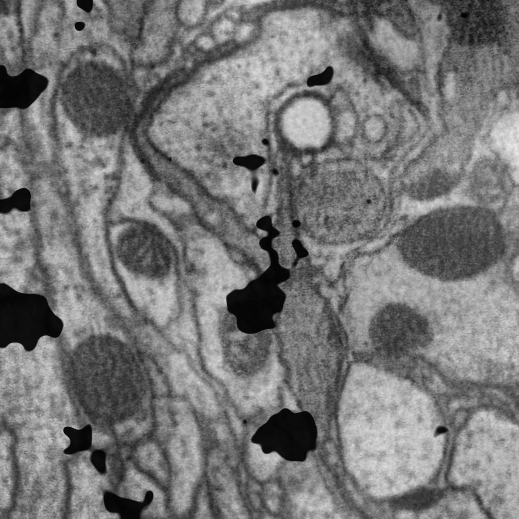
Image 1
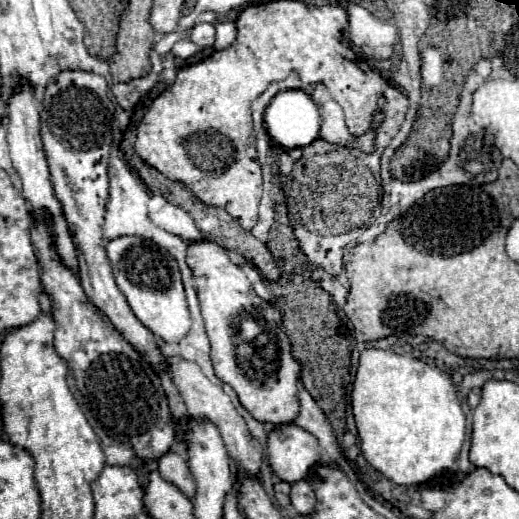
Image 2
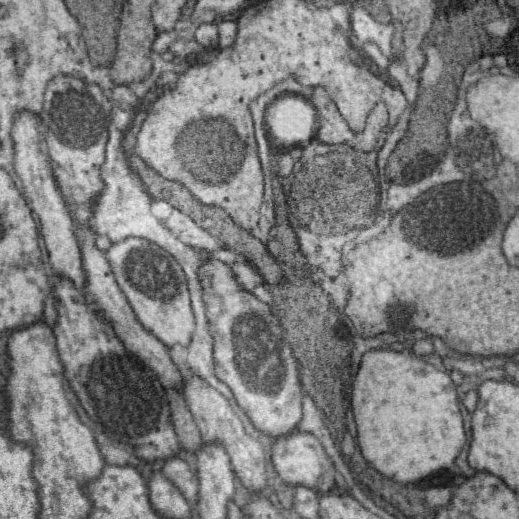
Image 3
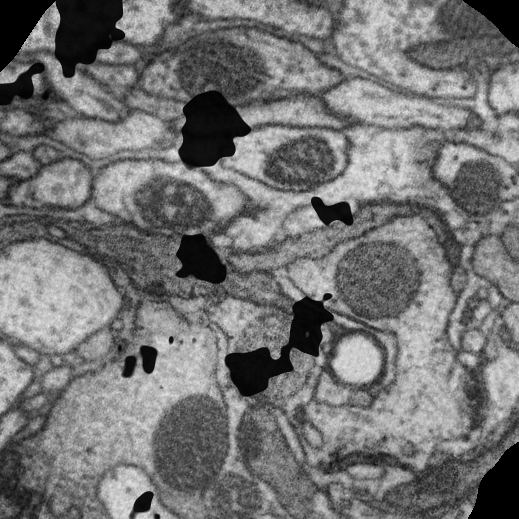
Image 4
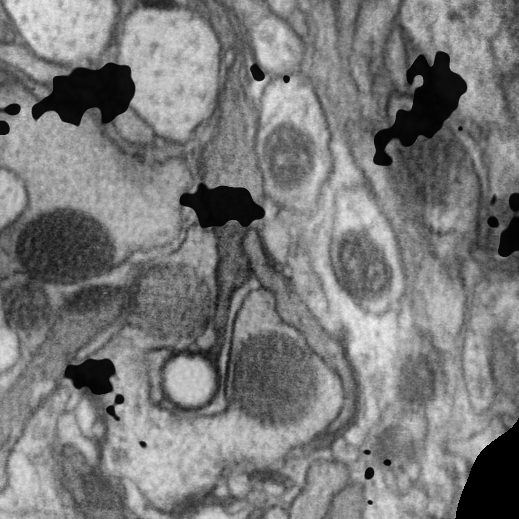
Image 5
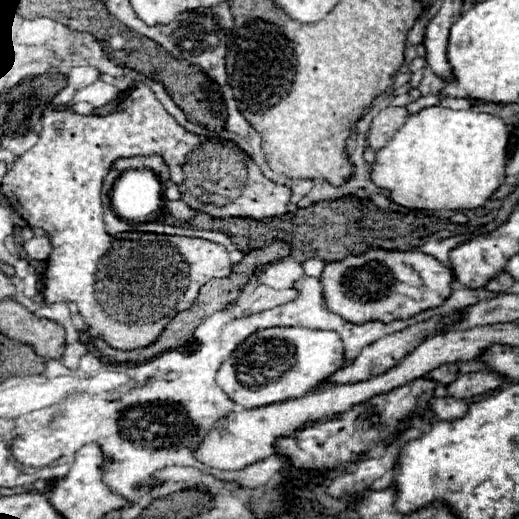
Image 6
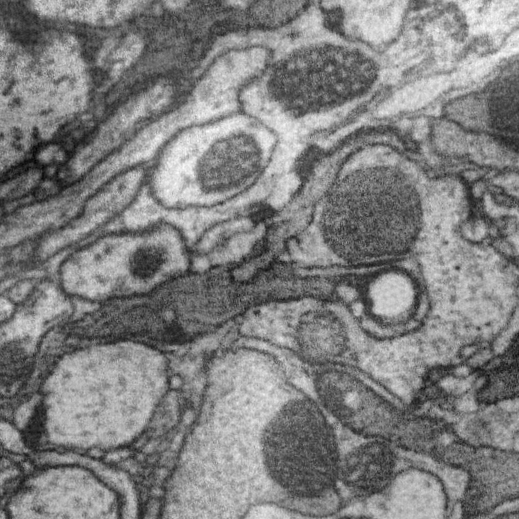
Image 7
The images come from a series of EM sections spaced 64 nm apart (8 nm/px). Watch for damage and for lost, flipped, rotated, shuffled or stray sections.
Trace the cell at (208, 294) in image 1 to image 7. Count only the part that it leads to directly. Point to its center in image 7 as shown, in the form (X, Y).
(117, 266)

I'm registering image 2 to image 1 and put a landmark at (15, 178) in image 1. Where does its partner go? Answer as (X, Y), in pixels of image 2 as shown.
(8, 204)

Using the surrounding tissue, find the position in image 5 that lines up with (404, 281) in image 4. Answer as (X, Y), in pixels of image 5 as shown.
(279, 405)

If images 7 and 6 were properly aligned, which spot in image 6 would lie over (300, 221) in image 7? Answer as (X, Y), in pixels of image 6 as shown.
(212, 289)

